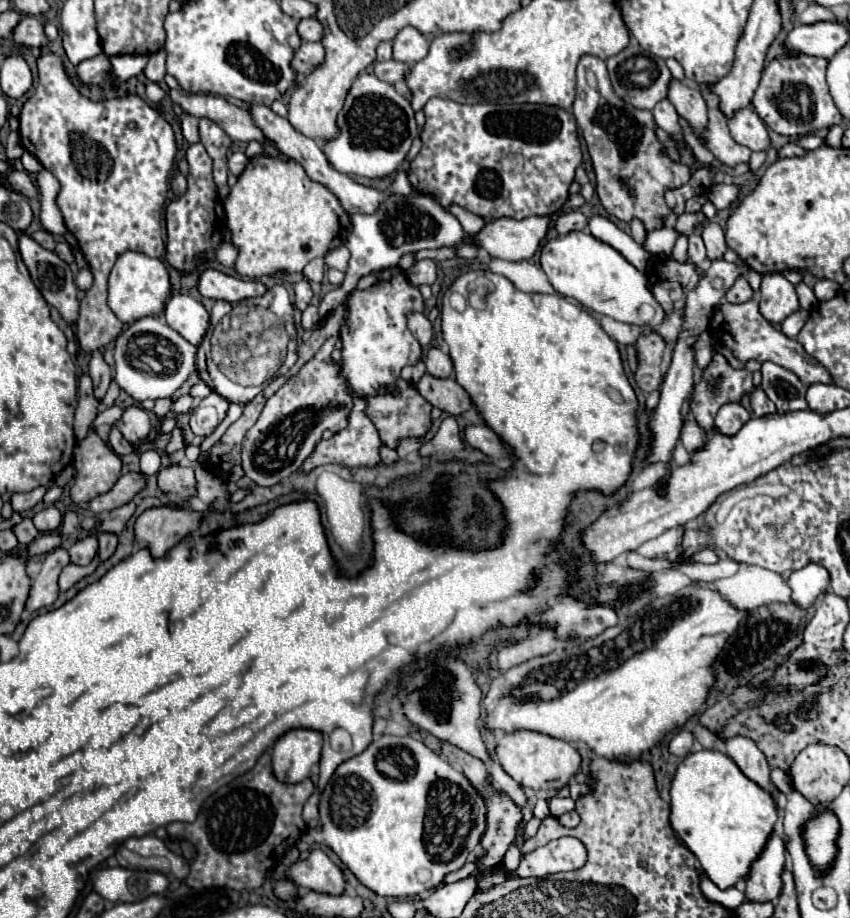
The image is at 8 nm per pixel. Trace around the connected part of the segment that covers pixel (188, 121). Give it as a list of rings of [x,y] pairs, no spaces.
[[[184,116],[184,118],[182,118],[182,134],[184,134],[184,138],[186,138],[190,144],[198,142],[198,118],[194,118],[194,116]]]

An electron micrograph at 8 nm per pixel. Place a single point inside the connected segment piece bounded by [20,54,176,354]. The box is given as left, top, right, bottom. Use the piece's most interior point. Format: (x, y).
(113, 159)

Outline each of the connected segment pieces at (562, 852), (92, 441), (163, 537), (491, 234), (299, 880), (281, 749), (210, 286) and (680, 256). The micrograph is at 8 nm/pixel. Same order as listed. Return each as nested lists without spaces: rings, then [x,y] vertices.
[[[580,840],[550,842],[534,852],[522,854],[522,862],[516,868],[516,878],[542,878],[556,872],[578,870],[586,862],[586,848]]]
[[[90,430],[90,434],[74,448],[74,470],[76,480],[70,490],[72,502],[88,504],[96,496],[110,492],[120,478],[122,462],[110,446],[106,446],[106,442]]]
[[[150,508],[134,524],[134,542],[144,544],[152,558],[162,558],[192,530],[198,528],[202,514],[182,508]]]
[[[530,216],[524,220],[490,220],[486,228],[470,242],[478,242],[480,248],[484,248],[492,258],[522,262],[530,260],[536,254],[552,222],[552,216]]]
[[[312,850],[306,860],[292,864],[286,870],[286,878],[298,888],[308,888],[320,894],[340,896],[346,890],[346,878],[342,870],[320,850]]]
[[[294,728],[284,732],[272,750],[274,776],[282,782],[302,782],[310,776],[310,768],[320,760],[322,732],[310,728]]]
[[[208,268],[200,276],[198,290],[204,298],[224,300],[224,302],[240,302],[244,298],[262,296],[266,292],[266,286],[260,280],[234,278],[234,276],[228,276],[218,270]]]
[[[682,234],[682,236],[678,236],[678,240],[676,240],[676,246],[674,246],[674,250],[672,250],[672,258],[676,260],[676,262],[680,262],[680,264],[686,264],[686,262],[690,262],[690,258],[688,258],[688,236],[686,234]]]

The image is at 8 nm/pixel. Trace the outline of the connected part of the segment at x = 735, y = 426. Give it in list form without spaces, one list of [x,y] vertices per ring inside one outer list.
[[[726,404],[720,408],[714,424],[722,436],[736,436],[742,424],[746,424],[750,418],[752,416],[748,414],[748,410],[742,408],[740,404]]]

